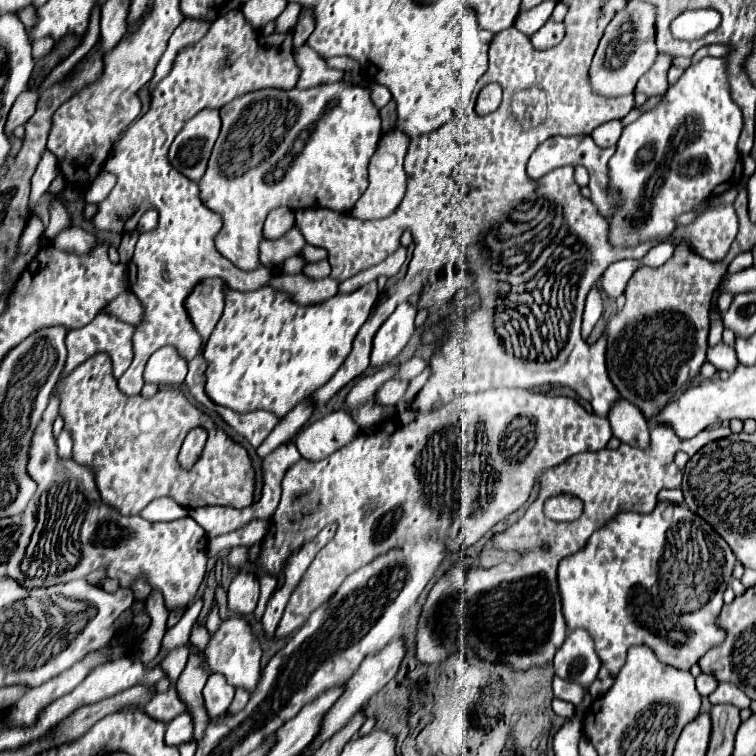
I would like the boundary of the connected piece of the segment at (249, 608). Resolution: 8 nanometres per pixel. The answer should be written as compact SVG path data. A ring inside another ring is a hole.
M240 572L228 588L228 608L244 616L250 614L257 606L258 596L260 596L258 578L250 572Z

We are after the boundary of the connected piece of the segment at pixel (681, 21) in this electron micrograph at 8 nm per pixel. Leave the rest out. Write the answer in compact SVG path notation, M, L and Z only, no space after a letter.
M686 10L672 20L670 30L674 36L692 36L692 40L698 40L706 32L716 30L718 24L720 14L716 10Z

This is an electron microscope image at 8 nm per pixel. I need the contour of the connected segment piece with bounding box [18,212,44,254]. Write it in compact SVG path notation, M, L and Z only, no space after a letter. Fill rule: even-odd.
M32 212L30 214L30 220L26 224L26 230L24 230L22 238L20 238L20 244L18 244L20 254L22 252L28 252L34 244L38 244L42 240L42 236L44 236L44 222L38 216L38 212Z

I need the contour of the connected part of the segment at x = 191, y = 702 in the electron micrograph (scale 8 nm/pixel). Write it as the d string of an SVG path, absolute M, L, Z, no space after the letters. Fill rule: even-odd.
M190 654L186 668L182 670L178 682L176 682L176 692L180 700L186 704L188 714L194 720L194 740L200 740L204 736L204 728L208 728L210 718L206 716L204 708L204 698L202 698L202 688L206 684L208 674L202 670L202 658L196 654Z

